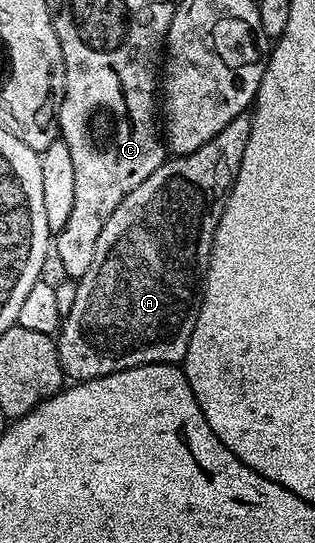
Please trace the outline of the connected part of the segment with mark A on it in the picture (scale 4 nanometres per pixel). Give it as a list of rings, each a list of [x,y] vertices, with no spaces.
[[[250,114],[238,115],[236,119],[229,121],[229,125],[225,125],[225,129],[221,129],[221,133],[217,133],[217,137],[213,137],[208,143],[201,145],[201,149],[164,161],[154,173],[145,177],[145,181],[141,181],[141,185],[137,185],[137,189],[133,189],[133,193],[129,193],[125,197],[125,201],[121,201],[121,205],[117,205],[117,209],[113,209],[109,221],[105,221],[105,225],[101,229],[101,237],[97,237],[93,265],[89,265],[89,273],[85,273],[82,279],[78,280],[76,287],[79,288],[76,289],[75,296],[71,299],[71,308],[68,311],[66,308],[65,318],[61,323],[61,334],[58,336],[57,346],[64,376],[71,378],[72,375],[72,380],[82,381],[84,379],[100,379],[109,373],[117,373],[130,367],[140,367],[150,363],[182,364],[189,349],[189,337],[197,325],[197,313],[201,309],[203,283],[207,279],[207,266],[211,260],[211,246],[215,230],[223,212],[223,204],[227,201],[227,194],[231,192],[231,186],[234,185],[239,172],[241,157],[245,153],[245,145],[249,141],[250,132]]]

